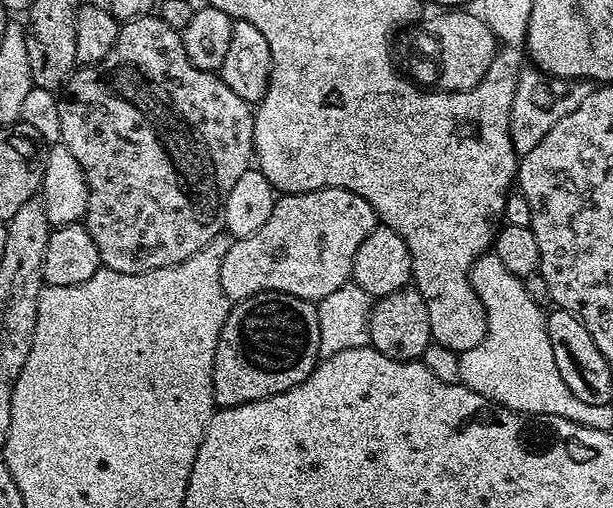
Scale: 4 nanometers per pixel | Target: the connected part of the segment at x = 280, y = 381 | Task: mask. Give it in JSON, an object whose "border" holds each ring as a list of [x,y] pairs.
{"border":[[[257,294],[235,301],[228,312],[228,320],[224,320],[224,328],[220,328],[216,344],[216,360],[212,372],[215,407],[248,404],[299,386],[318,365],[319,348],[320,320],[317,319],[315,303],[291,294]]]}

